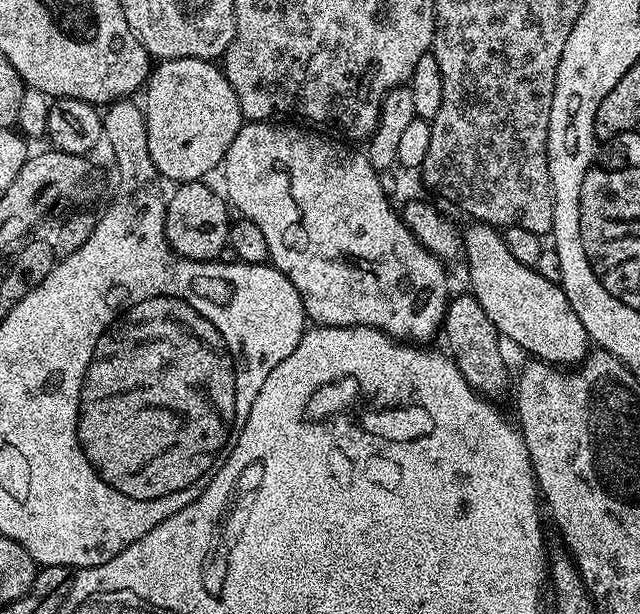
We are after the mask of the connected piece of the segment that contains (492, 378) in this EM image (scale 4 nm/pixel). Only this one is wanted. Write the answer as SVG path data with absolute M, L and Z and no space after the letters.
M464 294L450 297L447 313L443 315L441 332L444 337L447 335L446 351L473 391L492 402L498 401L498 396L506 394L507 364L503 361L504 345L497 326L489 322L489 314L481 310L481 302L477 302L475 296Z

